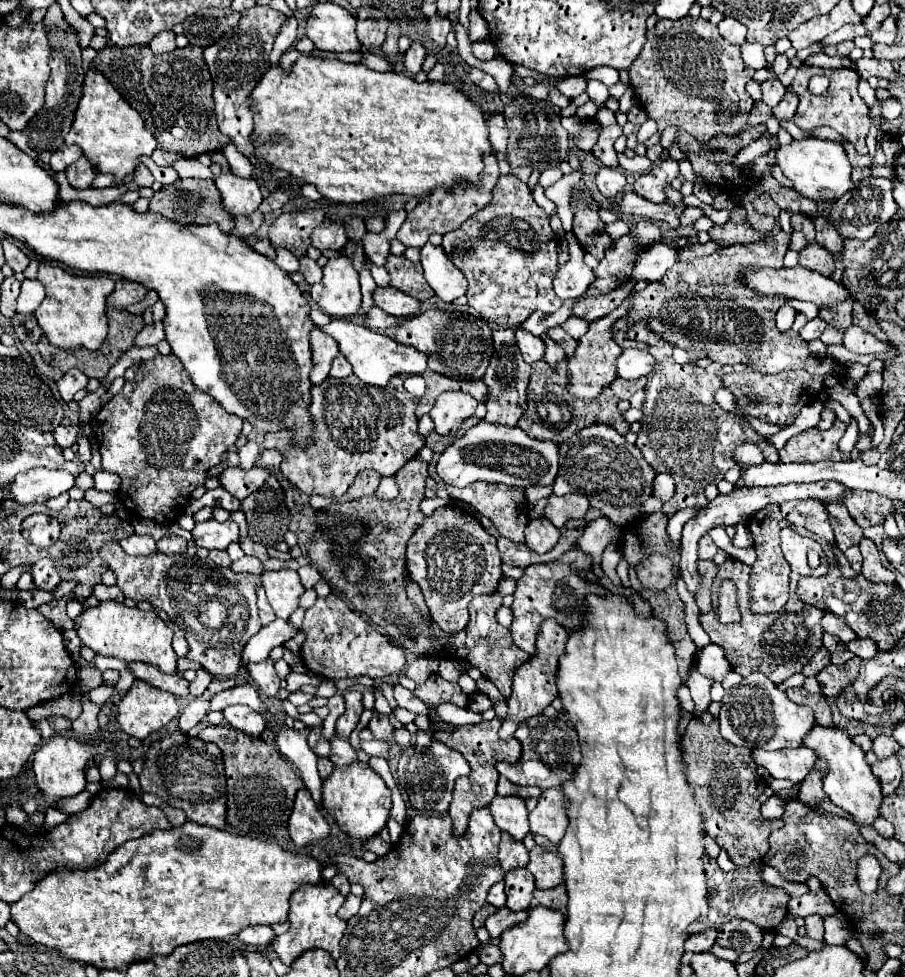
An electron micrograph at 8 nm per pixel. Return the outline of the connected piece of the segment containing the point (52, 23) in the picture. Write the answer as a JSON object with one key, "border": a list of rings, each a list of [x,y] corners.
{"border":[[[55,2],[53,6],[49,6],[45,18],[43,18],[45,28],[49,28],[49,44],[53,46],[53,54],[49,60],[49,80],[45,86],[45,104],[41,106],[41,110],[37,112],[37,116],[31,120],[29,128],[25,128],[25,132],[9,132],[9,140],[13,144],[17,144],[17,148],[21,148],[25,154],[29,154],[33,160],[41,160],[41,162],[49,162],[51,152],[57,150],[63,144],[65,134],[69,132],[73,120],[75,120],[75,110],[77,104],[81,100],[81,92],[83,92],[83,78],[85,72],[81,68],[81,48],[79,48],[79,40],[75,38],[73,32],[69,32],[69,24],[63,18],[61,6],[59,2]]]}

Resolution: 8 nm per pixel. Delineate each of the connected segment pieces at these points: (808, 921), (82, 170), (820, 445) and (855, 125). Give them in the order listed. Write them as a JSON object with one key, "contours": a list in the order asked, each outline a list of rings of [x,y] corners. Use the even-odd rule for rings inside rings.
{"contours":[[[[807,916],[805,918],[805,928],[807,928],[807,936],[815,938],[815,940],[823,940],[823,916]]],[[[81,156],[77,162],[73,162],[73,164],[65,170],[65,174],[67,174],[67,182],[69,182],[73,188],[77,188],[77,190],[89,188],[91,182],[93,182],[93,178],[97,176],[97,174],[93,172],[93,166],[89,164],[89,160],[85,160],[85,156]]],[[[835,420],[833,426],[825,432],[821,430],[805,430],[799,436],[793,436],[781,450],[779,460],[781,462],[819,462],[819,460],[831,460],[831,462],[849,462],[851,456],[839,452],[839,440],[845,434],[845,424],[841,420]]],[[[801,66],[797,68],[797,74],[795,74],[795,80],[793,84],[789,86],[789,90],[799,98],[799,108],[797,108],[797,114],[793,118],[793,122],[805,130],[805,132],[811,132],[813,128],[819,128],[819,126],[831,126],[835,128],[839,134],[843,134],[843,138],[847,142],[851,142],[857,150],[857,154],[865,156],[869,154],[869,148],[865,144],[867,136],[869,136],[869,130],[871,130],[871,120],[869,120],[869,108],[867,104],[861,100],[861,96],[857,94],[857,84],[859,84],[859,74],[853,72],[853,70],[827,70],[827,68],[819,68],[819,66]],[[817,74],[825,74],[829,78],[829,88],[815,96],[809,92],[809,80]]]]}

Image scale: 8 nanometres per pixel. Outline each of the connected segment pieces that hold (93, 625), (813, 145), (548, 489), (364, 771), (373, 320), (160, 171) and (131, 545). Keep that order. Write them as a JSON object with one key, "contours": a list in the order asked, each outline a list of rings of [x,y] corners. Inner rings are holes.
{"contours":[[[[107,600],[95,608],[83,610],[77,634],[83,640],[83,644],[89,646],[95,654],[113,656],[125,662],[147,662],[157,666],[161,672],[175,672],[177,656],[171,648],[173,630],[155,612],[143,612],[139,608],[113,604],[111,600]]],[[[819,138],[793,140],[789,146],[779,146],[775,154],[777,154],[777,164],[781,166],[783,174],[793,182],[793,188],[805,198],[811,198],[815,202],[819,200],[833,202],[853,188],[851,164],[841,144],[819,140]]],[[[533,485],[525,489],[525,499],[531,504],[535,504],[541,498],[549,498],[552,494],[552,486]]],[[[355,760],[349,766],[335,768],[333,774],[323,782],[323,806],[347,836],[357,840],[369,840],[379,834],[389,820],[391,792],[375,770]]],[[[371,308],[371,312],[363,318],[363,322],[371,328],[371,330],[387,330],[387,328],[395,328],[399,324],[397,316],[391,316],[387,312],[383,312],[381,308]]],[[[145,158],[145,160],[143,160],[143,164],[153,172],[155,180],[157,180],[157,182],[161,182],[163,186],[165,186],[165,184],[175,184],[175,182],[179,180],[179,176],[177,176],[177,172],[173,170],[173,166],[165,166],[165,168],[155,166],[155,162],[153,162],[151,158]]],[[[133,534],[125,540],[121,540],[121,548],[133,556],[149,556],[149,554],[157,552],[155,540],[149,536],[139,536],[139,534]]]]}

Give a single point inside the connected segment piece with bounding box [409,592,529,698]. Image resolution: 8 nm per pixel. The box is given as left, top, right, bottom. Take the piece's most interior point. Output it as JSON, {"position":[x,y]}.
{"position":[484,643]}

